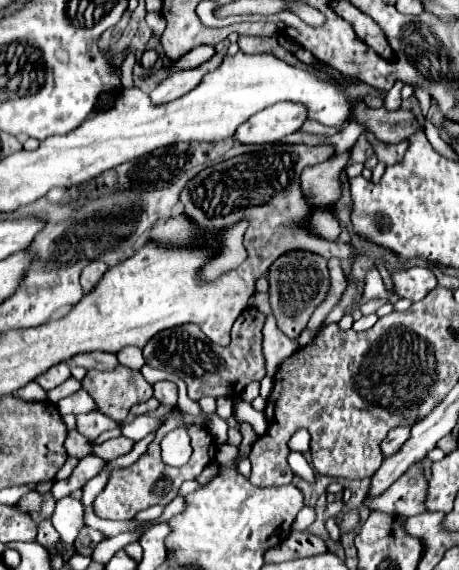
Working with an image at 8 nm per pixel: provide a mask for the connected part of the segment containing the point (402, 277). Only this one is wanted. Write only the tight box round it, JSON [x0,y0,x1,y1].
[392,266,436,302]

